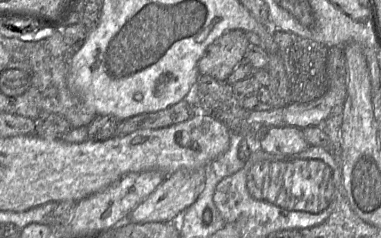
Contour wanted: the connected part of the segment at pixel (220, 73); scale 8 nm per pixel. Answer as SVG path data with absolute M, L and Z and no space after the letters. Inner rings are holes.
M230 30L214 40L198 61L199 75L208 75L226 82L233 70L243 61L249 46L246 32Z

